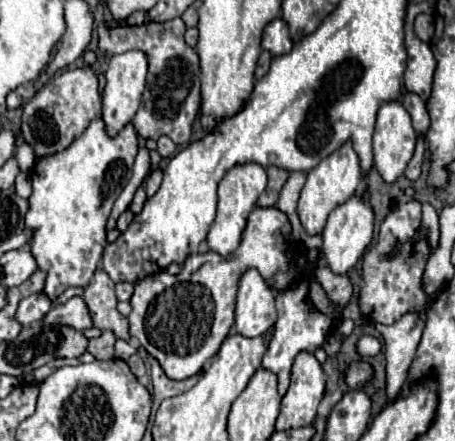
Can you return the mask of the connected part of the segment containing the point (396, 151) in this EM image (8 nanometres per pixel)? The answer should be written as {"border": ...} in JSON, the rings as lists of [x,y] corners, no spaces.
{"border":[[[398,100],[382,104],[378,110],[376,130],[374,130],[374,168],[378,170],[378,174],[386,184],[396,182],[404,174],[404,168],[414,154],[414,144],[416,144],[416,132],[412,128],[412,120],[406,108]]]}

